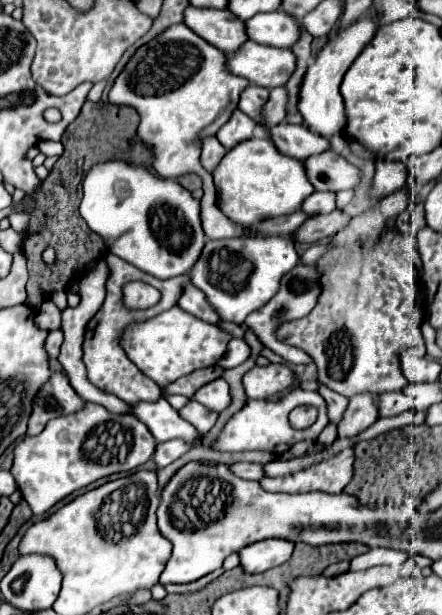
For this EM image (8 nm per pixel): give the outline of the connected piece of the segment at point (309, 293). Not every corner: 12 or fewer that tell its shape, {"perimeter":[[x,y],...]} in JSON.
{"perimeter":[[298,262],[276,296],[246,318],[260,342],[290,364],[312,358],[276,338],[318,302],[322,272]]}

